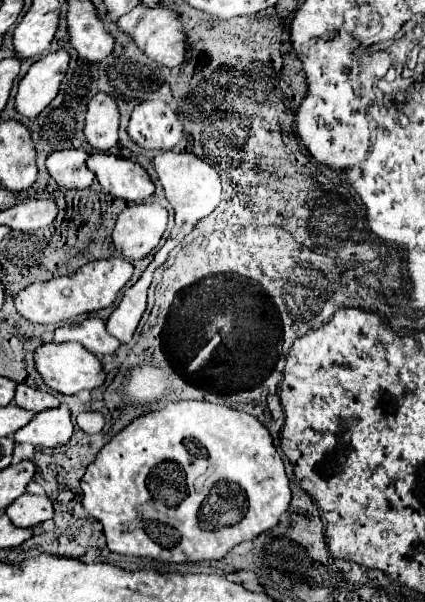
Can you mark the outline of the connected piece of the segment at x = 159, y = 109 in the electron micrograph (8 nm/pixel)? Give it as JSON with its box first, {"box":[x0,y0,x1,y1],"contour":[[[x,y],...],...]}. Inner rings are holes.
{"box":[128,101,182,151],"contour":[[[146,101],[132,111],[128,135],[144,149],[170,151],[182,139],[182,123],[168,103]]]}

